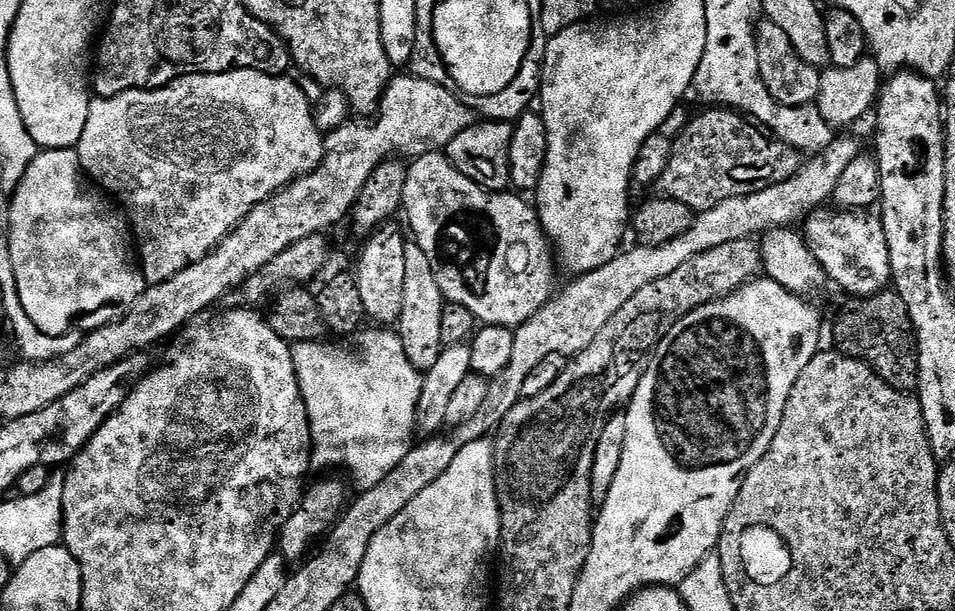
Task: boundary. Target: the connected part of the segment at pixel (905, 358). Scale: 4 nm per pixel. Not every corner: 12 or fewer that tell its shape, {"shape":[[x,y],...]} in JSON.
{"shape":[[897,291],[855,297],[832,334],[892,388],[918,386],[922,348]]}

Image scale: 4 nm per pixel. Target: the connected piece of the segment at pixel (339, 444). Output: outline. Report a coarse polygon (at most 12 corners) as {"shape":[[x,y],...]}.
{"shape":[[292,349],[311,469],[362,490],[409,457],[420,380],[378,352]]}

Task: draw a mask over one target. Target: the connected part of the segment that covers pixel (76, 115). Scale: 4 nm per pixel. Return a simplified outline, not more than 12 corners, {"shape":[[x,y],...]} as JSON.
{"shape":[[10,78],[37,149],[83,141],[90,78]]}

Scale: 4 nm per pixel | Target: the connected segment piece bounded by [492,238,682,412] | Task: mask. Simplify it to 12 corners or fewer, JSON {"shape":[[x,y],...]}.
{"shape":[[678,240],[635,245],[513,331],[501,412],[550,354],[583,352],[639,290],[672,274]]}

